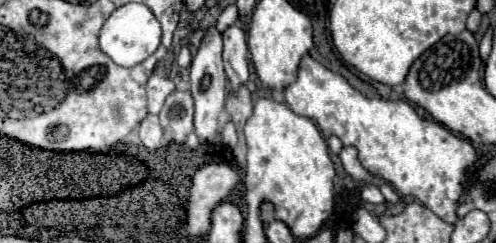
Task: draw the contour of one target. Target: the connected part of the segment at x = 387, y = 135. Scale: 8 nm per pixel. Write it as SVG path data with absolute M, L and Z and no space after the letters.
M304 55L294 83L284 87L284 99L298 115L312 119L324 137L336 135L342 145L354 145L366 171L378 175L402 195L418 197L446 223L458 223L456 207L468 167L476 161L474 147L444 125L418 117L406 101L368 99L340 73L334 73Z

